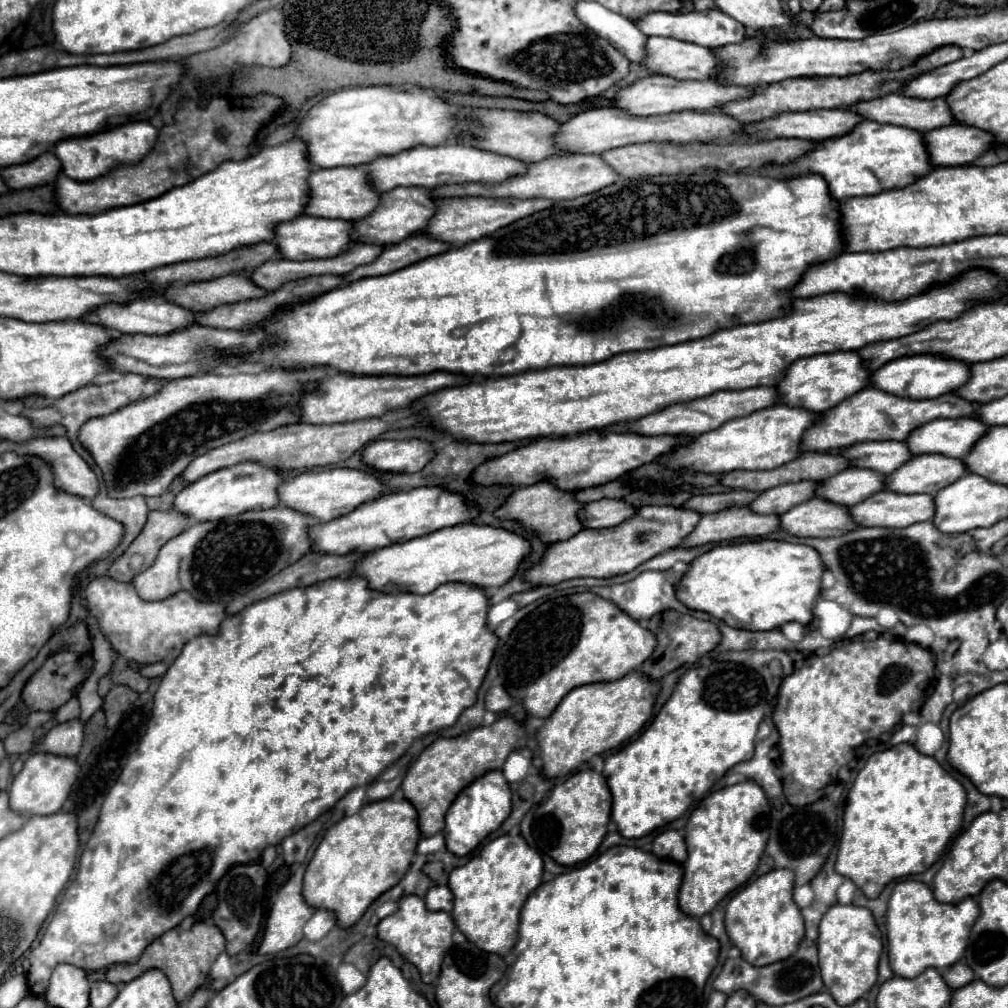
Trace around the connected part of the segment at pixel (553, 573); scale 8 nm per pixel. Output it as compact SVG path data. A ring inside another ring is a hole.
M643 506L629 520L613 528L601 530L581 530L575 536L555 542L545 550L541 560L533 568L525 570L523 578L533 586L553 586L571 578L611 578L617 574L631 572L639 564L651 560L653 556L673 550L679 546L679 538L691 532L691 526L699 522L701 514L693 510L673 508L673 506Z

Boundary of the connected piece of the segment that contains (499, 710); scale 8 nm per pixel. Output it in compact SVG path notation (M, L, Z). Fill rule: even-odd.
M493 686L485 694L485 710L491 710L495 714L503 714L513 704L513 698L503 690L503 686Z

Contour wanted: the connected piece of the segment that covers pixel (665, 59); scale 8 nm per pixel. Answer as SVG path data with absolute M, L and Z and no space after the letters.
M649 36L641 66L653 74L679 80L707 80L717 70L717 58L709 48L691 42Z

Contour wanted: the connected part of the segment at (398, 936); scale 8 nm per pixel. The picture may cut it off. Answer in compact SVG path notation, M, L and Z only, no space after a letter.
M409 894L399 900L399 910L387 918L383 918L377 926L377 934L381 940L393 944L411 964L415 964L421 972L421 980L431 984L437 980L441 962L445 952L453 946L453 930L455 922L449 912L431 912L425 906L421 896Z

